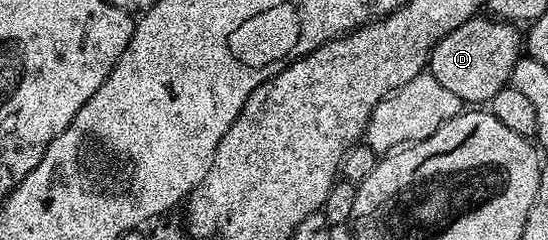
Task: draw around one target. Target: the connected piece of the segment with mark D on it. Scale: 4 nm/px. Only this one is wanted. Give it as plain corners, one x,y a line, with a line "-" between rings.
478,16
467,20
467,24
455,28
455,32
443,36
443,40
439,40
439,44
435,44
429,57
427,73
435,76
435,80
439,80
439,84
443,84
443,88
455,92
455,96
459,96
462,103
488,104
495,96
495,92
503,89
512,79
513,66
517,63
518,58
522,57
523,34
522,31
517,30
520,29
514,23
502,22
492,16

